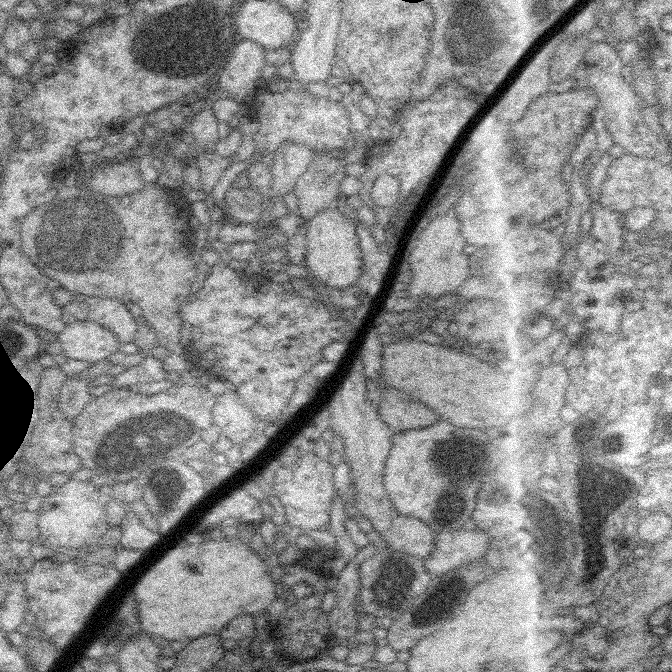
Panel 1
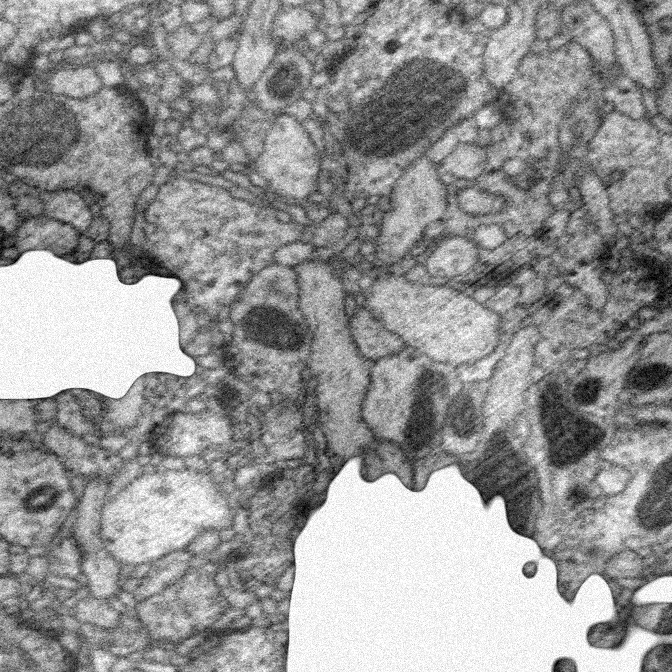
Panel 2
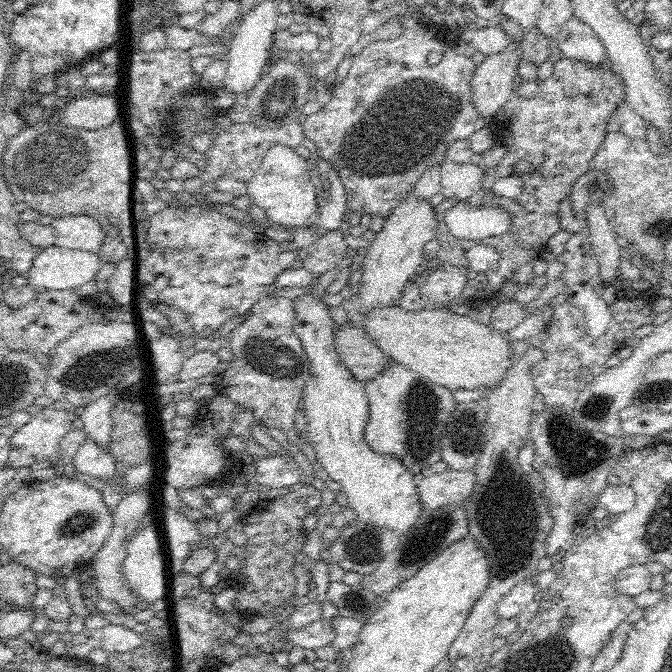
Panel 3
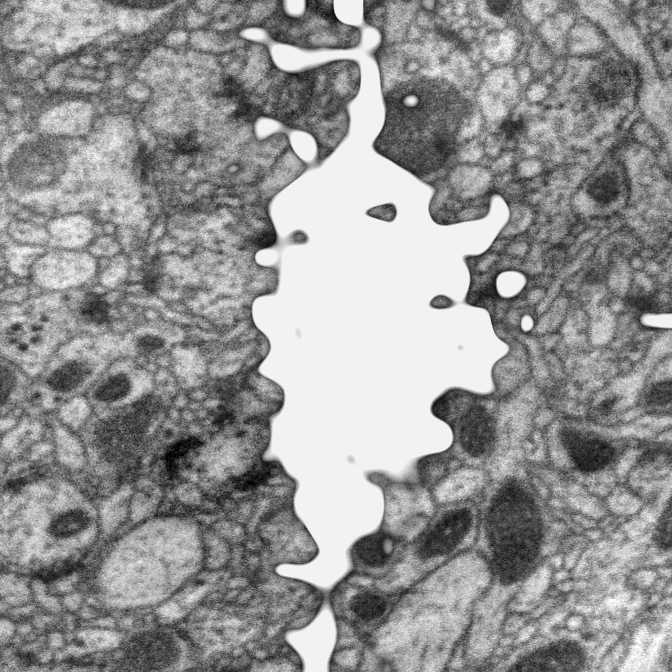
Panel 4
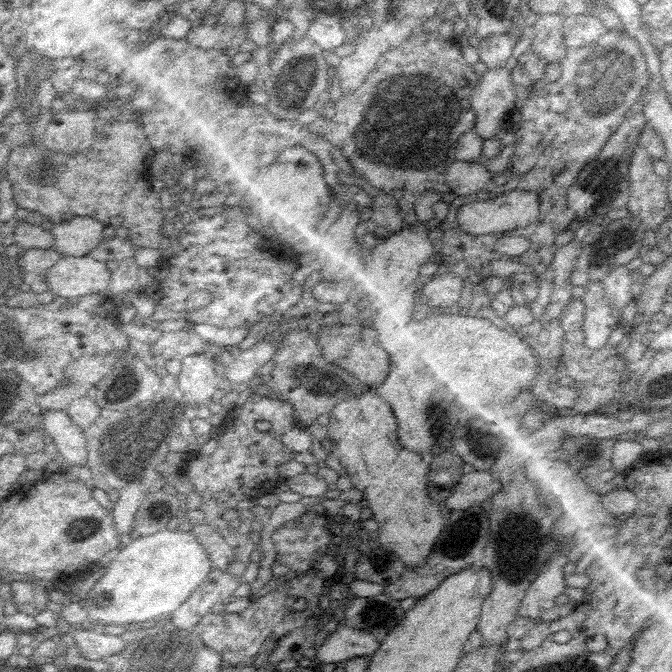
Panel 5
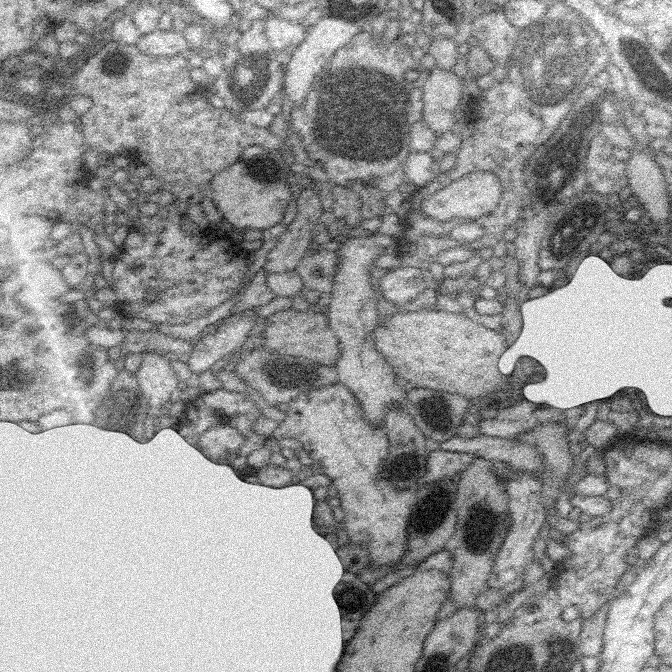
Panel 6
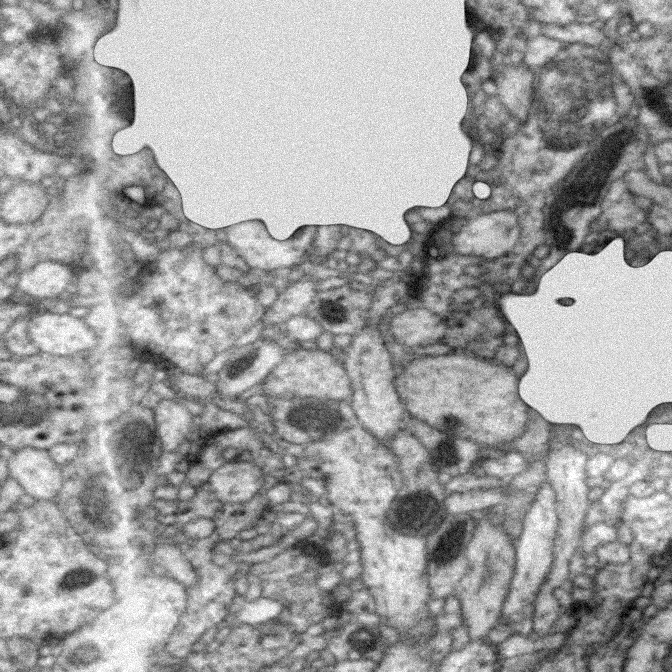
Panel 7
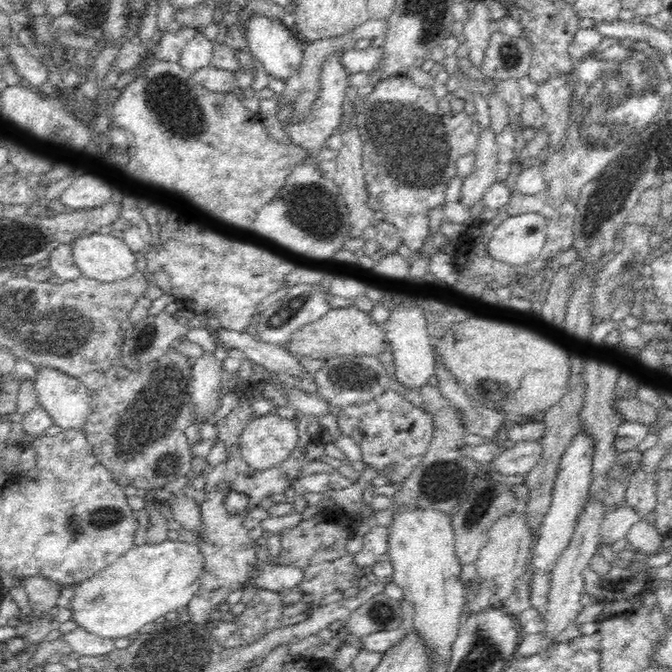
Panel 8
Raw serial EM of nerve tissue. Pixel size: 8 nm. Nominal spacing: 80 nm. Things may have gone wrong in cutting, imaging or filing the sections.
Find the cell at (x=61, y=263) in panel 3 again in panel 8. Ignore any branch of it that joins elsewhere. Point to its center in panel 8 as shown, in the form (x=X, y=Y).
(x=104, y=259)

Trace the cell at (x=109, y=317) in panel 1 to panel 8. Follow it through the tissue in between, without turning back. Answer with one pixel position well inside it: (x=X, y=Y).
(x=89, y=191)

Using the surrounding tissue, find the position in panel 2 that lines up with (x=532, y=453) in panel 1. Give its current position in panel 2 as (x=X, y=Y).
(x=502, y=401)

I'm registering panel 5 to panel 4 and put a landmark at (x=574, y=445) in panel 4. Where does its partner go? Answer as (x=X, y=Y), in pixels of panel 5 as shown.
(x=568, y=439)

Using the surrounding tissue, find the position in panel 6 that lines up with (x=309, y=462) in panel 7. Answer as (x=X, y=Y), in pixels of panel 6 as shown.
(x=297, y=425)

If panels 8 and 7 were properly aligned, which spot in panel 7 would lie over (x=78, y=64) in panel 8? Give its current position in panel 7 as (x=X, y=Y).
(x=47, y=97)

